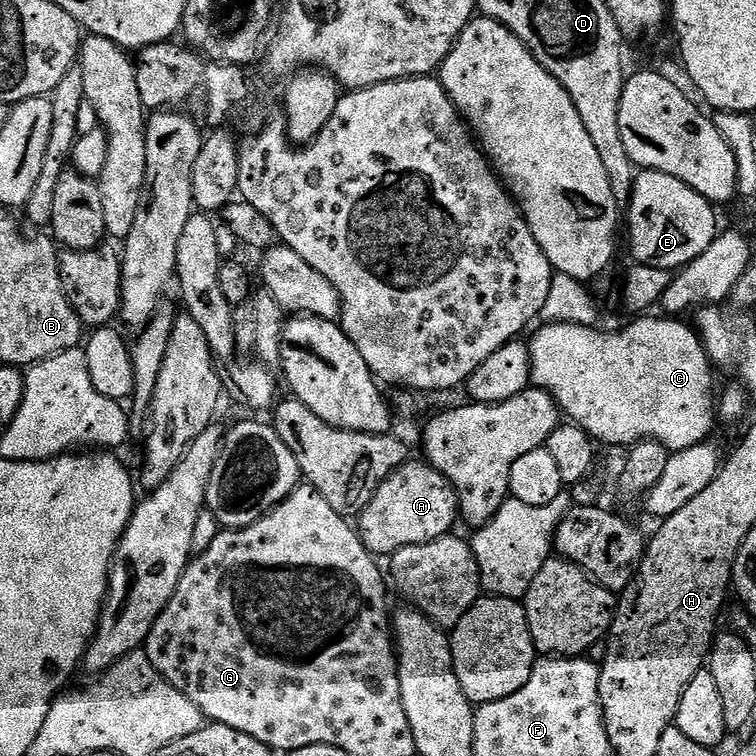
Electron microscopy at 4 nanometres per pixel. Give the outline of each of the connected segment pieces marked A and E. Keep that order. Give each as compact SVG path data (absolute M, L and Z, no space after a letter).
M420 458L409 459L370 498L370 506L358 517L360 541L377 558L391 558L406 546L422 546L449 535L458 524L460 503L452 483L434 466Z
M641 171L634 182L630 202L626 206L628 244L636 264L679 270L698 258L718 235L717 209L706 197L691 189L686 182L670 174Z

